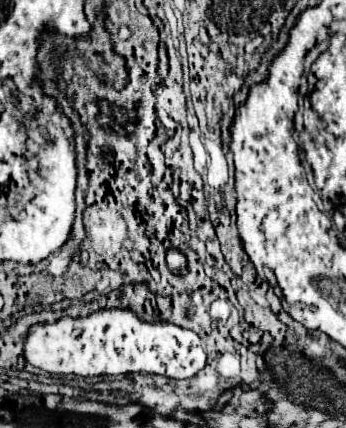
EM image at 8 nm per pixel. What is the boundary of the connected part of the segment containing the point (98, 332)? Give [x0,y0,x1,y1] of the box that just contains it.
[24,308,206,378]

